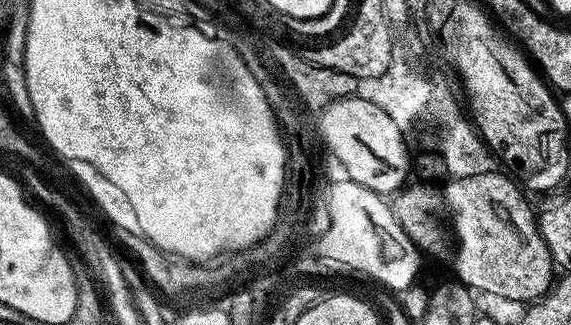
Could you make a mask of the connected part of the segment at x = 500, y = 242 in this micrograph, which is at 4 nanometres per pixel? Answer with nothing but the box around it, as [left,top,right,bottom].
[391,170,555,304]

